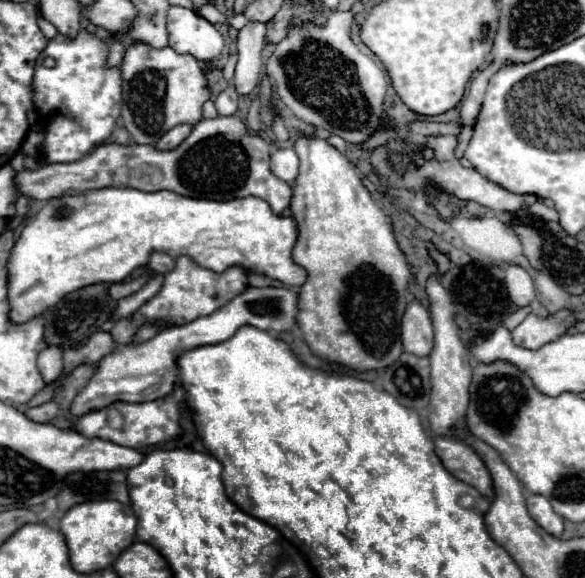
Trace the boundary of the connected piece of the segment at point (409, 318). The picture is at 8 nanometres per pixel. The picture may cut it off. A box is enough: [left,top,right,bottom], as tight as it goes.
[401,300,433,356]

